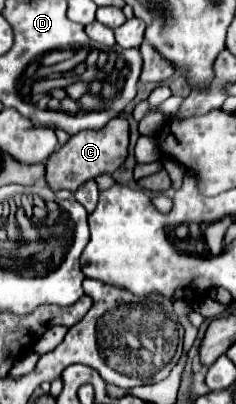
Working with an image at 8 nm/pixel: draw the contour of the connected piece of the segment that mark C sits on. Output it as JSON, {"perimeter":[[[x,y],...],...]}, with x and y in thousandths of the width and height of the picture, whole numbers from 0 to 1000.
{"perimeter":[[[475,292],[424,322],[356,322],[254,361],[195,401],[195,455],[220,475],[246,470],[331,470],[364,446],[407,441],[441,426],[483,426],[542,381],[542,297],[534,292]]]}

